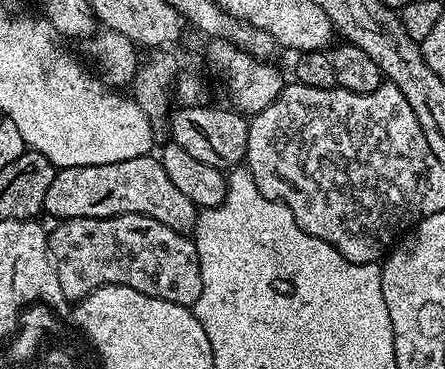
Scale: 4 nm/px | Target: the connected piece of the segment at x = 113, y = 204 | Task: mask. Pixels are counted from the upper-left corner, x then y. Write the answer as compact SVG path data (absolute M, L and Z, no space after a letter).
M154 154L133 157L129 161L117 161L113 165L89 165L88 167L65 167L56 170L53 185L49 185L49 193L45 193L43 211L52 215L52 220L62 221L77 217L93 217L104 219L114 215L148 215L161 225L169 225L169 229L184 233L194 232L197 208L193 201L185 197L169 181L160 160Z

